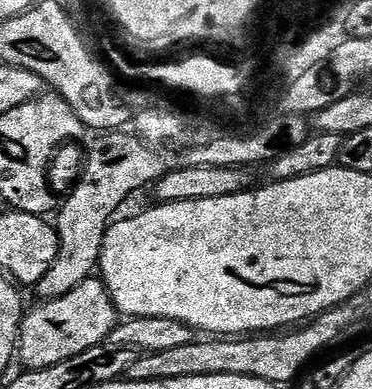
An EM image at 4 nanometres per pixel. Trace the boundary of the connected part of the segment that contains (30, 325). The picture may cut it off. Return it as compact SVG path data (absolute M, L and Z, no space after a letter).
M92 277L77 285L65 297L49 299L38 304L23 316L23 328L19 334L18 358L23 359L23 367L36 371L49 365L57 365L61 361L69 361L69 357L77 357L77 353L85 353L85 349L93 349L108 342L111 331L121 316L115 308L111 294L102 278Z

